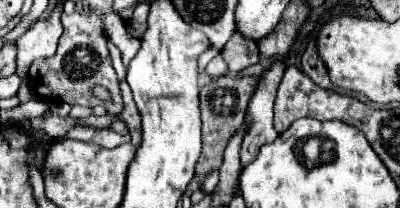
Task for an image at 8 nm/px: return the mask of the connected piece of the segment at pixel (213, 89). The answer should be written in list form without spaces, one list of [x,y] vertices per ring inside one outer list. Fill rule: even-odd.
[[[221,76],[217,80],[207,82],[201,88],[201,92],[199,92],[199,110],[201,110],[201,122],[203,122],[203,152],[201,152],[201,158],[195,166],[197,176],[207,176],[211,170],[219,170],[229,138],[245,122],[247,102],[253,96],[255,86],[257,86],[257,76],[249,76],[249,78]]]

